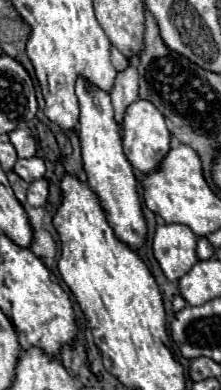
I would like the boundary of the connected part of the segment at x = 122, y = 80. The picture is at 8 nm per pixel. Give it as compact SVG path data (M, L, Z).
M132 57L128 59L128 67L116 75L110 97L112 97L114 111L116 111L116 121L120 123L126 105L130 105L130 101L138 99L138 69L136 69Z

